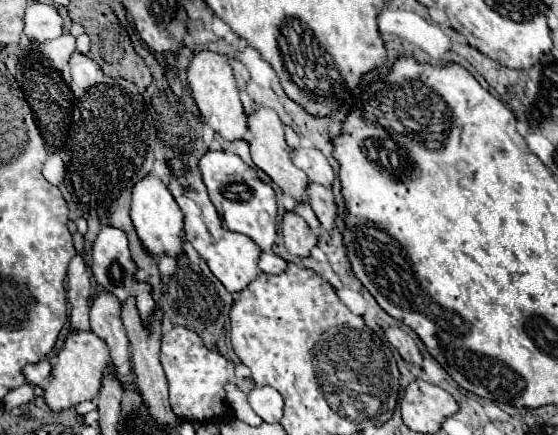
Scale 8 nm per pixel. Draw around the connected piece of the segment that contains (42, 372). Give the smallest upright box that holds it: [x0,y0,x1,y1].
[23,359,51,385]

